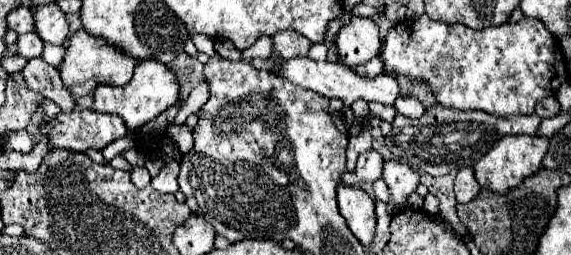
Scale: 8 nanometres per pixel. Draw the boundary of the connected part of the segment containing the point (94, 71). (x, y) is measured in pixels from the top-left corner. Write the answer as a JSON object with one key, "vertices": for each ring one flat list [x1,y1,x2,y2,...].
{"vertices":[[79,29,75,35,71,35,67,53,57,69,61,73,61,81,63,81,65,89,71,95,83,97,83,95,91,95,99,83,107,83,107,85,129,83,131,75,133,75,133,67,135,67,135,59,127,57,125,53,119,53,117,49,111,49,105,41,91,37,85,29]]}

